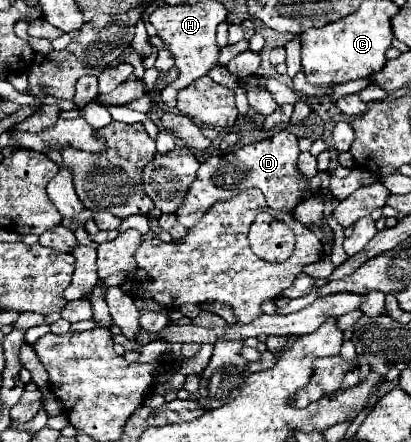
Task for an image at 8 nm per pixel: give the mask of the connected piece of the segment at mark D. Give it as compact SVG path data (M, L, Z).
M279 131L271 139L265 139L265 141L253 143L253 145L245 145L235 151L223 153L219 157L207 159L205 163L201 163L193 185L189 185L189 193L185 195L185 201L175 211L177 221L185 227L193 227L203 219L203 215L215 201L229 199L229 197L245 191L245 189L251 189L251 187L257 187L263 191L267 205L273 211L289 211L291 213L299 205L299 201L313 195L313 193L305 191L307 179L303 179L303 181L299 179L299 173L295 167L297 155L299 155L297 137L289 131Z

